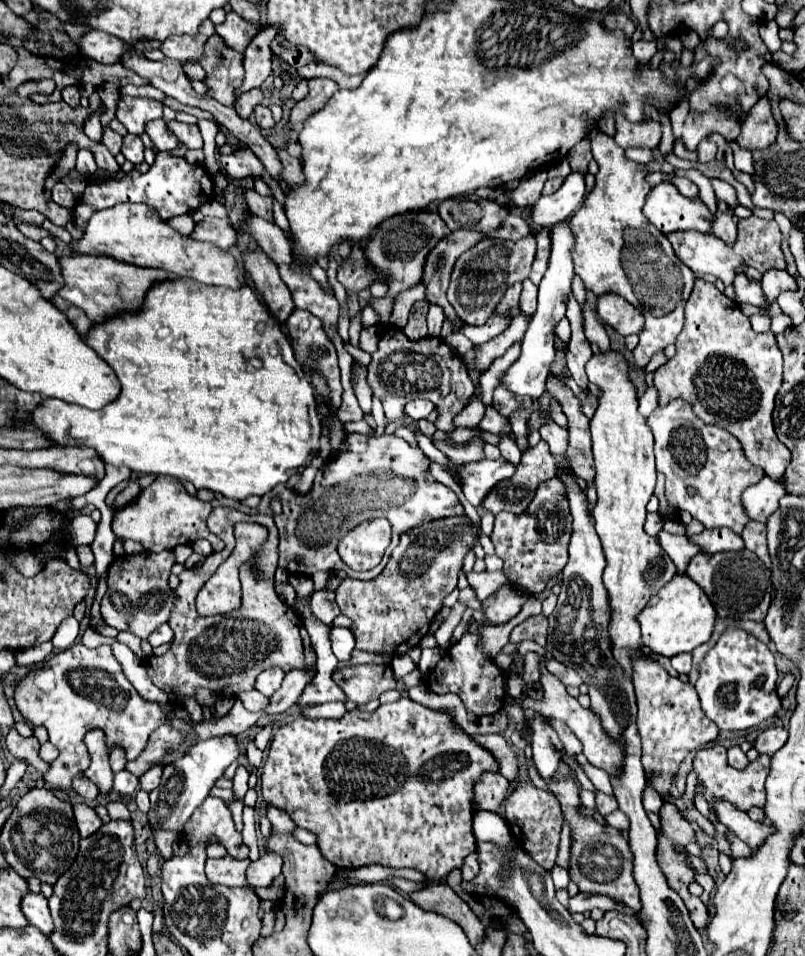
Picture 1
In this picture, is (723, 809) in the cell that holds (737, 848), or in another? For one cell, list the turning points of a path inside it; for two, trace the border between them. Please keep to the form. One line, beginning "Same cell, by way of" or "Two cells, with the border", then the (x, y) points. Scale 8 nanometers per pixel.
Two cells, with the border (727, 830), (732, 830), (744, 843), (746, 843), (746, 845), (748, 845), (749, 848), (751, 848)

